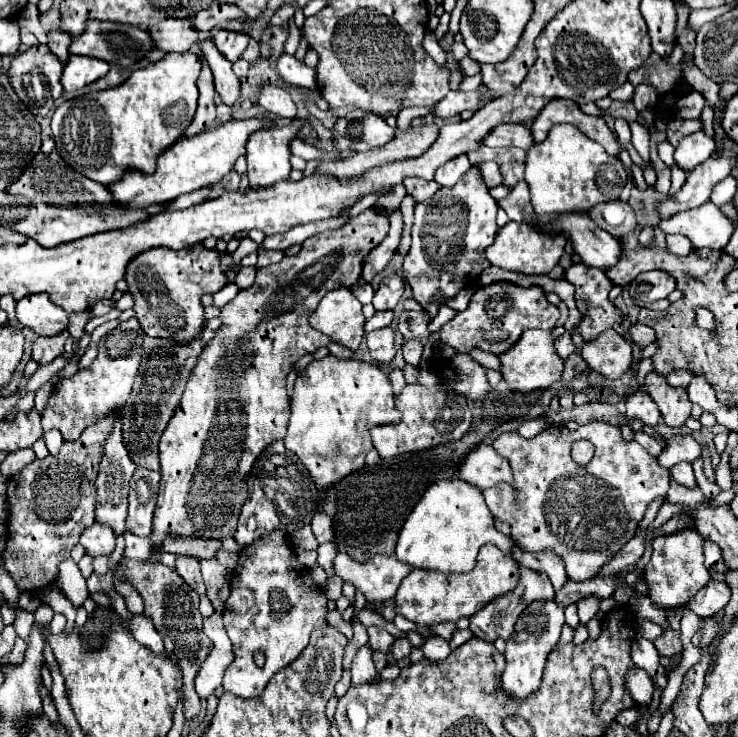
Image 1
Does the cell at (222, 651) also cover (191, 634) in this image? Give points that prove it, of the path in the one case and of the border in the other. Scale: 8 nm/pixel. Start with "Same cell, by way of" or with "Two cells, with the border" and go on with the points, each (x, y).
Two cells, with the border (203, 618), (203, 632), (209, 637), (209, 639), (211, 639), (213, 646)

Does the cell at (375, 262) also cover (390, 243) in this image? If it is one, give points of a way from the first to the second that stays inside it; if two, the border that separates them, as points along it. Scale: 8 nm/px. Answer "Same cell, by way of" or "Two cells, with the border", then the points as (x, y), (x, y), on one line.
Same cell, by way of (380, 252)

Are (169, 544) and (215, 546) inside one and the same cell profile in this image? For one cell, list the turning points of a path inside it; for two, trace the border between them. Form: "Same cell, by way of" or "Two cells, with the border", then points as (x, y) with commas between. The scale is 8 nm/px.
Same cell, by way of (192, 548)

